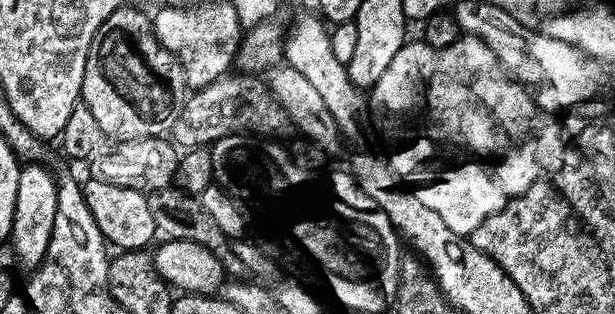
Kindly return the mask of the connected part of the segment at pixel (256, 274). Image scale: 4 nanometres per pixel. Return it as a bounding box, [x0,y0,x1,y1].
[147,188,277,280]

